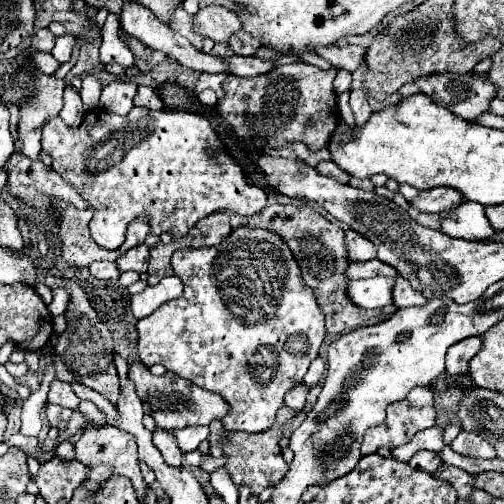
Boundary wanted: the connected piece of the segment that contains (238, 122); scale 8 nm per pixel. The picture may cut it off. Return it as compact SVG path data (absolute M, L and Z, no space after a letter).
M305 62L283 64L277 66L271 74L267 72L253 78L239 78L229 74L221 84L225 96L217 102L217 112L245 142L265 140L267 148L281 148L283 144L303 142L311 150L321 150L327 146L339 122L337 94L333 90L335 74L337 68L321 70Z

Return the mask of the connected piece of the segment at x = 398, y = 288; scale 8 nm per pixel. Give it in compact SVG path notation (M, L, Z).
M397 276L395 278L395 284L393 284L393 304L397 308L407 308L407 306L421 306L425 304L427 300L421 296L421 292L413 290L411 284L403 278L403 276Z

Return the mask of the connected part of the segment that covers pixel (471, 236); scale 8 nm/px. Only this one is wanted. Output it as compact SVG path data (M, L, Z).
M461 202L457 208L453 208L453 212L443 218L441 230L451 238L471 242L489 240L495 234L485 216L485 208L475 202Z

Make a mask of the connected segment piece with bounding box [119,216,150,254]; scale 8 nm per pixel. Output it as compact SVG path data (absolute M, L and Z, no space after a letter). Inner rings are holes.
M139 216L139 218L135 218L135 220L133 220L133 222L127 226L127 232L125 232L125 242L121 244L119 252L123 254L123 252L127 252L129 248L133 248L135 244L145 242L149 232L150 226L147 219L141 216Z

